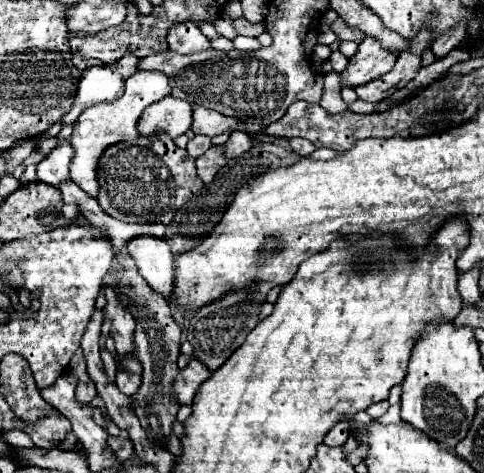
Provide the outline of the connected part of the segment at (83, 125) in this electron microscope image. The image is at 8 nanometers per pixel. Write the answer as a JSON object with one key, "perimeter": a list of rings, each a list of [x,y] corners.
{"perimeter":[[[137,71],[135,75],[131,75],[125,81],[125,93],[117,101],[93,105],[79,115],[79,119],[75,123],[75,129],[73,129],[73,135],[69,139],[71,145],[75,147],[75,155],[73,155],[73,161],[71,161],[71,179],[85,193],[89,193],[91,197],[97,197],[99,187],[97,187],[95,173],[97,173],[97,159],[103,153],[103,149],[113,145],[113,143],[119,143],[119,141],[135,139],[139,135],[137,123],[139,123],[139,117],[145,111],[145,107],[163,99],[169,93],[171,93],[171,85],[169,85],[169,79],[167,79],[165,73]]]}

